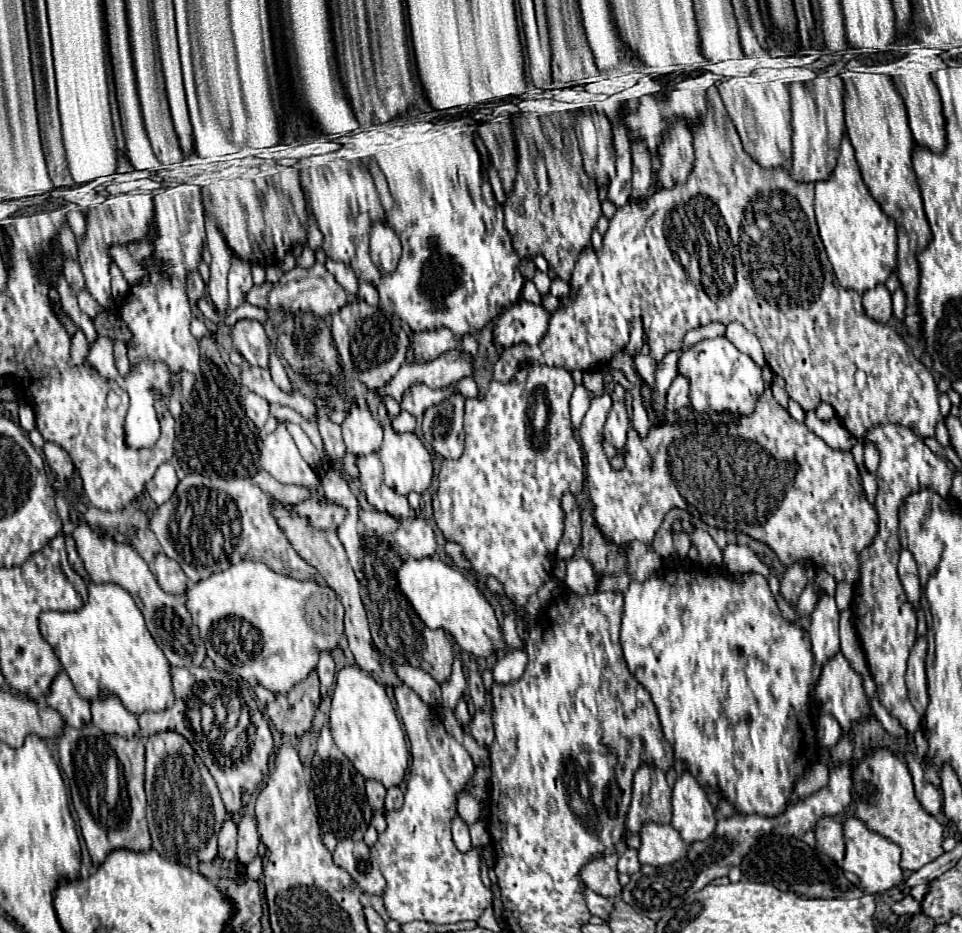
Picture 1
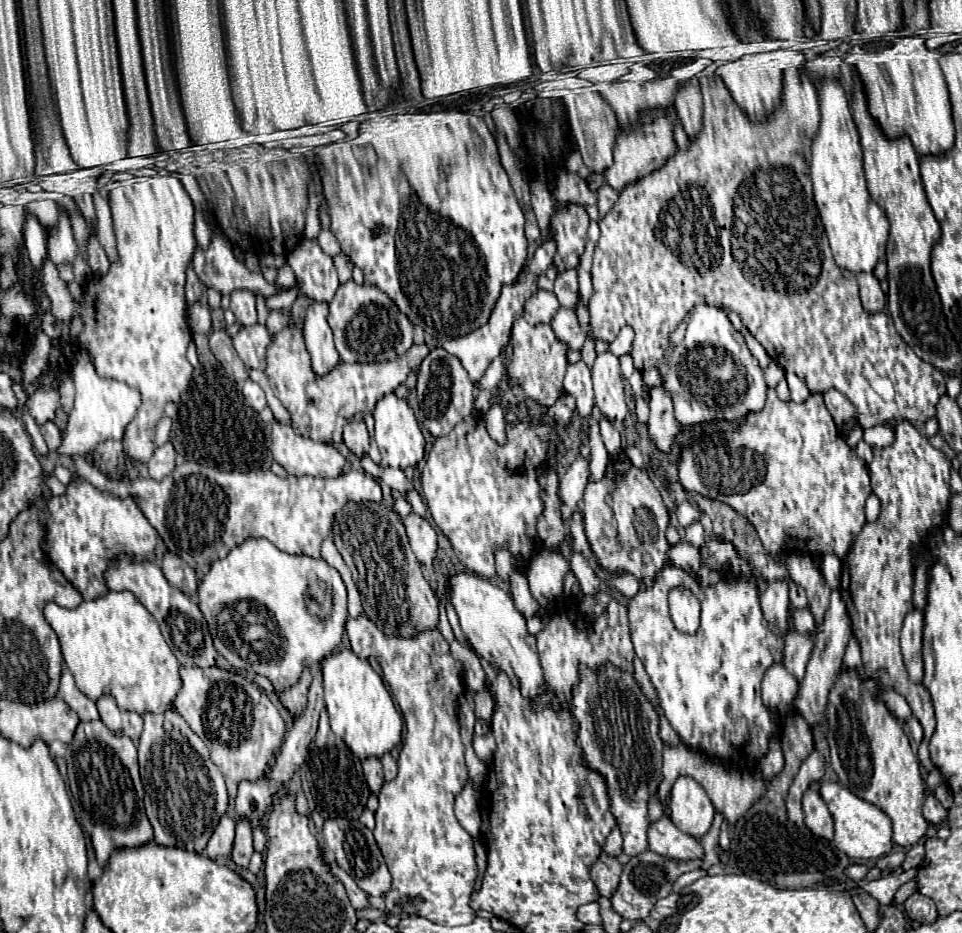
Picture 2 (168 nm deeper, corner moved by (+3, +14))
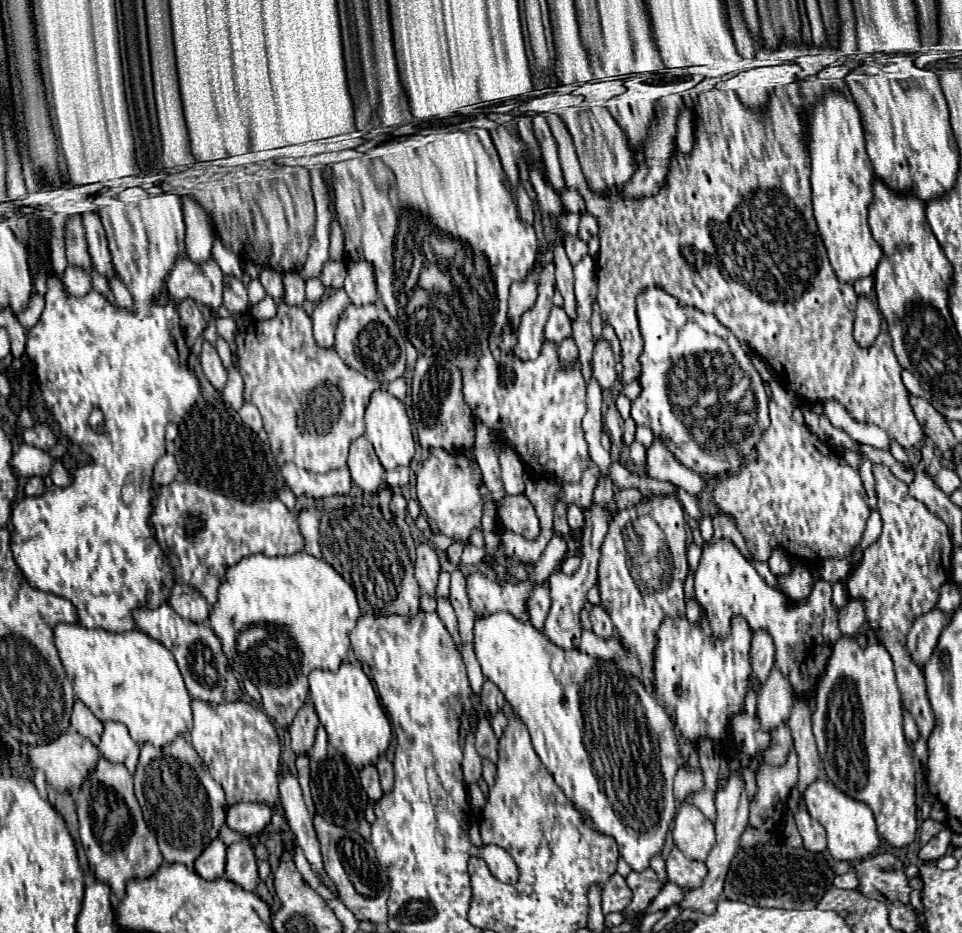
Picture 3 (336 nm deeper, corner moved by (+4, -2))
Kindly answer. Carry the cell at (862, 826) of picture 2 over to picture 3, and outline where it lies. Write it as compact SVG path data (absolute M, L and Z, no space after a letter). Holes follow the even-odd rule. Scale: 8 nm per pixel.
M816 780L812 786L808 786L804 792L804 800L810 816L826 828L828 850L834 860L860 862L878 850L880 836L876 832L872 810L864 802L856 802L848 798L844 792L840 792L836 786L828 784L826 780Z

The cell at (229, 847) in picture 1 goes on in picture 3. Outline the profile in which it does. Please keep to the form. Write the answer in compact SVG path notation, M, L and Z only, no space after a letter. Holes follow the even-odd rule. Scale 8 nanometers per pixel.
M216 838L194 862L196 872L206 880L222 878L224 866L226 866L226 844L222 842L222 838Z

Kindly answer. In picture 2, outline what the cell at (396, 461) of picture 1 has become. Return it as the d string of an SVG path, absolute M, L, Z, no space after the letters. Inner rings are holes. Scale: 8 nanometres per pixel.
M385 394L381 400L377 400L373 418L375 418L375 442L379 446L383 466L405 470L407 466L417 466L417 462L423 460L425 438L417 426L413 408L407 404L405 398L397 398L395 394Z

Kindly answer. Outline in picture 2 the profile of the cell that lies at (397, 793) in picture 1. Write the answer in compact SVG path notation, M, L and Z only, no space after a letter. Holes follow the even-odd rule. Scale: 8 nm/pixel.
M387 752L387 754L381 758L381 764L383 764L385 780L393 780L393 776L397 776L397 762L395 762L395 758Z

